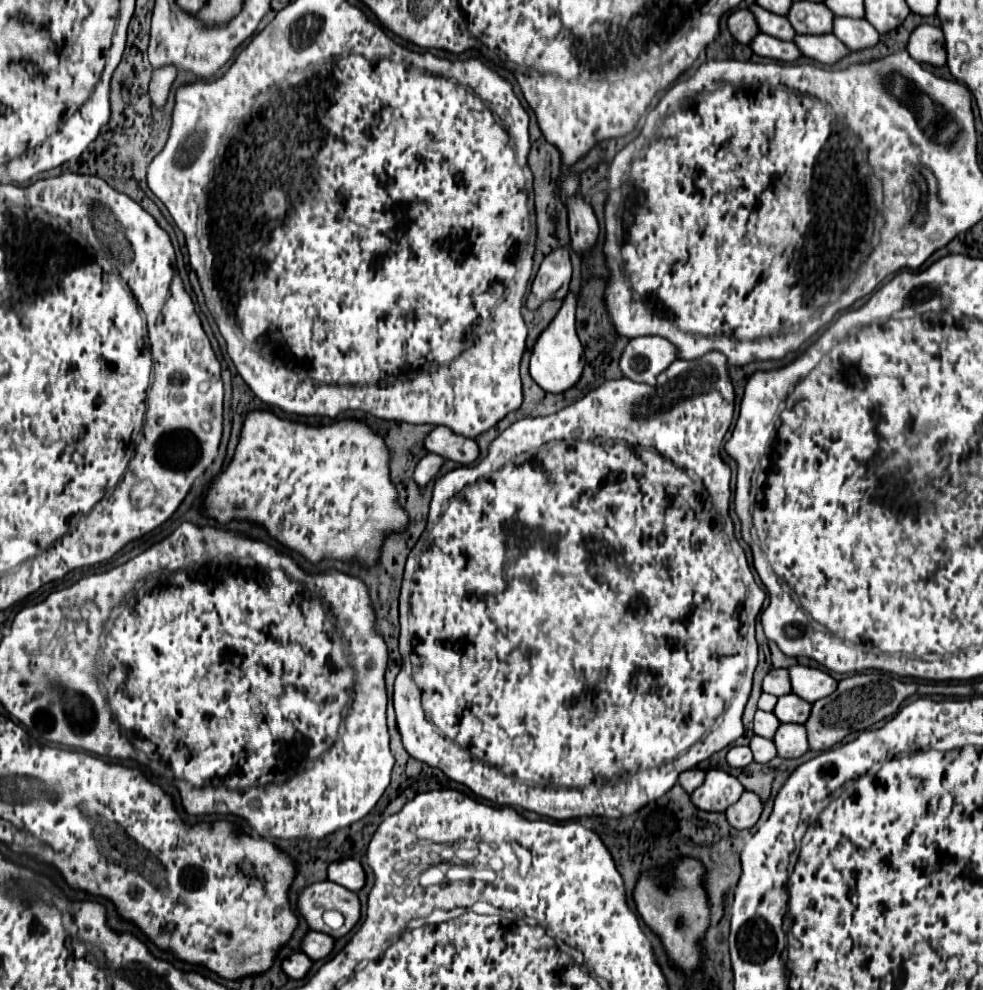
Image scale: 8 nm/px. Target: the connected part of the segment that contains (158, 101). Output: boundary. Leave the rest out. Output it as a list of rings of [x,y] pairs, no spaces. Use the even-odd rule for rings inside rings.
[[[169,64],[169,66],[161,66],[161,68],[155,68],[153,70],[153,78],[151,78],[151,84],[149,84],[149,94],[151,94],[151,100],[155,106],[163,106],[165,100],[167,100],[167,94],[171,90],[171,84],[175,80],[175,68]]]

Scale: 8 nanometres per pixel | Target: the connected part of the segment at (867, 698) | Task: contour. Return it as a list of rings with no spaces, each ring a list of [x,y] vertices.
[[[869,672],[869,674],[853,674],[839,682],[839,688],[813,704],[811,716],[805,722],[807,736],[809,736],[809,748],[823,752],[839,744],[847,734],[861,732],[871,728],[873,724],[881,722],[883,718],[889,718],[897,712],[897,708],[915,694],[925,694],[923,686],[917,682],[901,682],[899,678],[885,674],[885,672]]]

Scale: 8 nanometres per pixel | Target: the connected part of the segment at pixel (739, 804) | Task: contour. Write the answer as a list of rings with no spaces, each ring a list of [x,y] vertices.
[[[743,792],[743,796],[727,808],[725,816],[729,818],[729,824],[737,830],[745,830],[745,828],[751,828],[755,826],[755,822],[759,820],[763,812],[763,802],[757,794],[753,792]]]

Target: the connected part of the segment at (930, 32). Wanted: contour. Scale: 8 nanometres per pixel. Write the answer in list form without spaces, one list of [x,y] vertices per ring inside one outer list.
[[[921,24],[911,34],[909,44],[907,44],[907,52],[917,62],[925,62],[931,66],[943,66],[947,62],[943,30],[929,26],[929,24]]]

